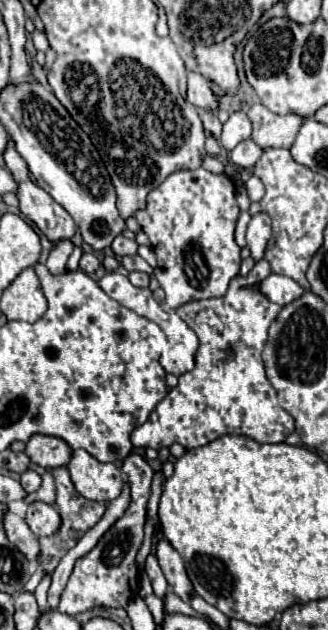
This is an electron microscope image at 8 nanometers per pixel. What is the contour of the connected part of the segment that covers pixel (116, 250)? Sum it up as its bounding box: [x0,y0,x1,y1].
[111,234,137,256]

